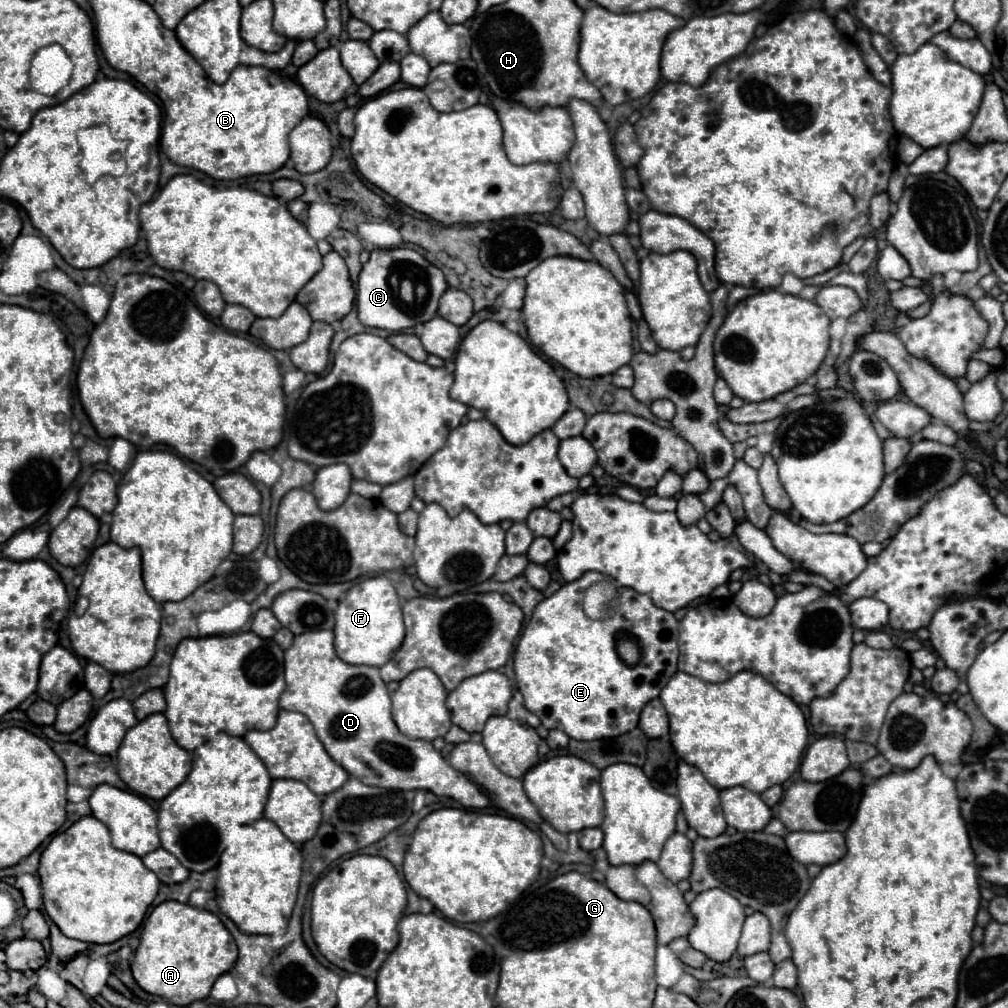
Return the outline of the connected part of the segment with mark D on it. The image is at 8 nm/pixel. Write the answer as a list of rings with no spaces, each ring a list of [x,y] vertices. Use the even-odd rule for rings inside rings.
[[[307,631],[297,635],[293,645],[284,652],[284,677],[287,689],[279,697],[281,709],[307,715],[317,731],[319,741],[325,745],[327,753],[331,753],[331,759],[361,783],[401,791],[425,789],[439,797],[451,797],[467,809],[483,809],[489,805],[489,799],[477,789],[477,785],[465,775],[457,773],[457,769],[453,769],[429,741],[407,739],[399,733],[391,717],[391,697],[379,675],[379,669],[369,665],[349,665],[341,661],[333,649],[333,631]]]

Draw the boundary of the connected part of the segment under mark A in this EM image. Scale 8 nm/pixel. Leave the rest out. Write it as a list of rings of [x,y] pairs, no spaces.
[[[163,901],[145,921],[131,969],[147,993],[159,995],[171,1005],[191,1005],[209,997],[215,979],[227,973],[235,959],[237,945],[215,913],[179,901]]]

